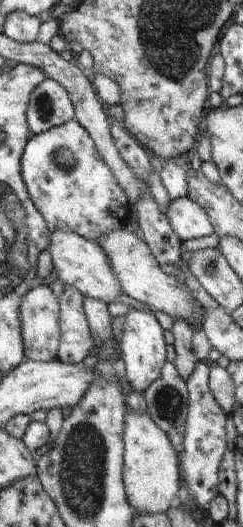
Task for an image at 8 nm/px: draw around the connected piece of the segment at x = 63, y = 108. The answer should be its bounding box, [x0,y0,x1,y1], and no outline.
[27,79,74,135]

